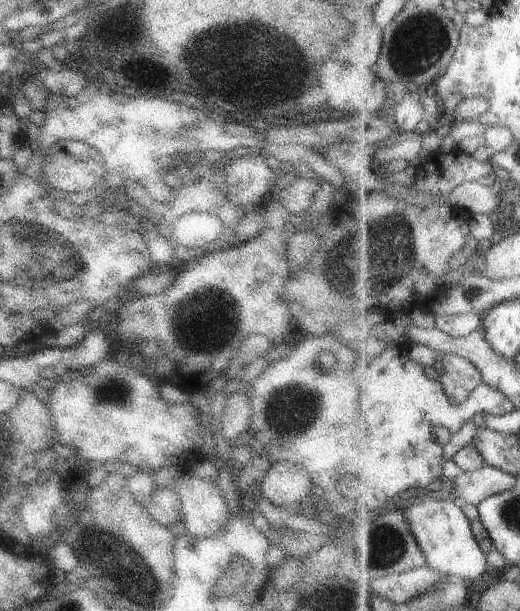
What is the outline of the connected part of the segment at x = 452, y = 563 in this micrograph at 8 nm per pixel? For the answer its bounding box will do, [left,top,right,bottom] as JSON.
[405,498,488,583]

